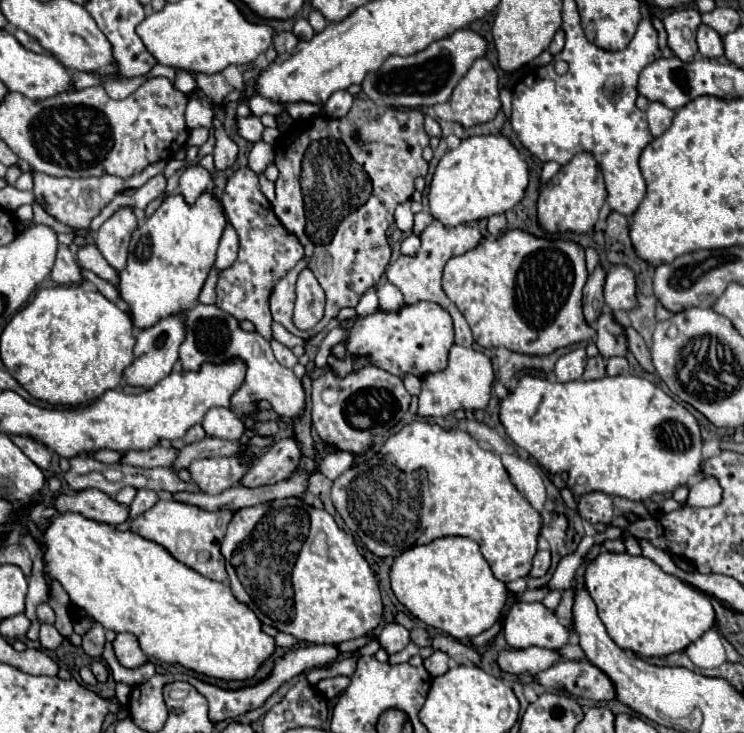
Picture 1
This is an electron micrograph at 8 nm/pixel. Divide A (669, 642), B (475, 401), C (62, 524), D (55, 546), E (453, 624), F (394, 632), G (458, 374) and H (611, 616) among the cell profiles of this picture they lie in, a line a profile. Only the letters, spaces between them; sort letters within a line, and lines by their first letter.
A H
B G
C D
E
F

